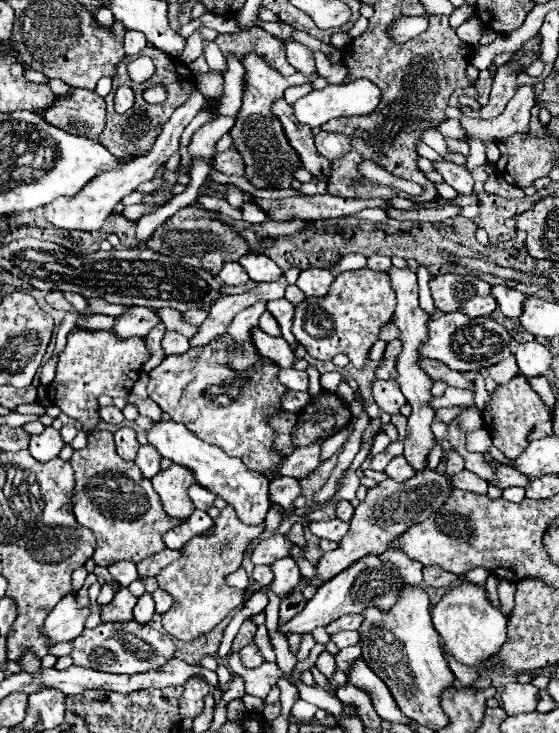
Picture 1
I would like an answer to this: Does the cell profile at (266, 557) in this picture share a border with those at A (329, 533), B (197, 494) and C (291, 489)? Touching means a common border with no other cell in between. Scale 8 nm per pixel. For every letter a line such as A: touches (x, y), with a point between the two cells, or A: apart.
A: apart
B: apart
C: apart

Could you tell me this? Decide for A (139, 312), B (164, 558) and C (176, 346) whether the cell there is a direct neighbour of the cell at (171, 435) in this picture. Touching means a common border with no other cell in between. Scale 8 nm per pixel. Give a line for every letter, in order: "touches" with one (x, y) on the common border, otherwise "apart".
A: apart
B: apart
C: apart

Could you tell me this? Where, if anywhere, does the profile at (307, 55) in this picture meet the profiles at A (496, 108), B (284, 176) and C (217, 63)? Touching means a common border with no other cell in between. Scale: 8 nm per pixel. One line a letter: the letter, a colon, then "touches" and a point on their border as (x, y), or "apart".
A: apart
B: touches (304, 73)
C: apart

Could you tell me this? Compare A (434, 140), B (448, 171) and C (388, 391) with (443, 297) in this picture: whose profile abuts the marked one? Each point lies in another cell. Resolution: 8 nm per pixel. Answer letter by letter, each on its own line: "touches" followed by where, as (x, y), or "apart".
A: apart
B: apart
C: apart

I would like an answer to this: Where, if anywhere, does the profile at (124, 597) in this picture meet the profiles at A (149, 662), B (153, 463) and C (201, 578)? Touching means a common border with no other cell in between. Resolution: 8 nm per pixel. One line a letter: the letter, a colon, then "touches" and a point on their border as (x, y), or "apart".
A: touches (116, 621)
B: apart
C: apart

